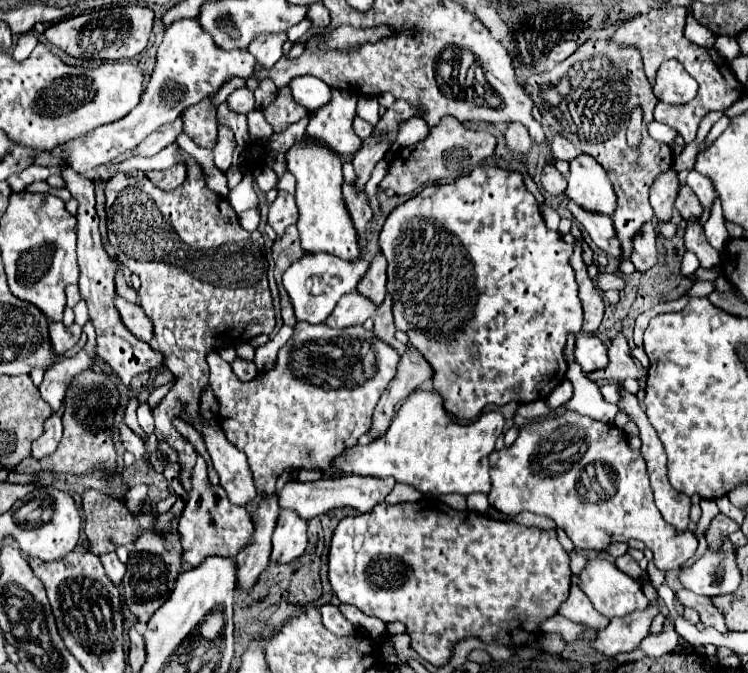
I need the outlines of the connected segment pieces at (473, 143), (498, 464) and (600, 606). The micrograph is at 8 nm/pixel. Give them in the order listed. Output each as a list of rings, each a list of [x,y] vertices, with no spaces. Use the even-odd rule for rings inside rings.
[[[441,119],[437,127],[431,127],[427,137],[419,141],[405,157],[403,151],[399,151],[399,157],[403,159],[403,165],[391,165],[385,179],[379,183],[381,189],[393,189],[395,195],[407,195],[417,191],[417,187],[431,183],[431,181],[451,181],[467,175],[473,167],[483,163],[487,157],[495,151],[495,137],[485,131],[471,131],[465,129],[457,119]]]
[[[557,408],[555,415],[545,417],[545,423],[525,425],[511,447],[493,451],[489,455],[491,467],[491,491],[489,503],[505,515],[517,515],[521,511],[531,511],[537,515],[551,517],[557,527],[561,527],[577,549],[601,551],[611,541],[639,539],[647,549],[653,551],[653,563],[657,569],[669,571],[679,569],[697,551],[695,535],[687,531],[677,531],[673,525],[663,521],[659,509],[653,503],[653,491],[649,485],[645,459],[639,451],[631,451],[627,445],[625,431],[591,417],[583,417],[575,411]]]
[[[591,559],[579,577],[581,577],[579,589],[589,597],[589,601],[593,603],[593,607],[601,615],[605,615],[607,619],[623,617],[623,615],[629,615],[633,611],[643,611],[649,605],[649,601],[645,599],[645,595],[641,591],[641,585],[637,581],[633,581],[629,575],[625,575],[623,571],[619,571],[609,561]]]

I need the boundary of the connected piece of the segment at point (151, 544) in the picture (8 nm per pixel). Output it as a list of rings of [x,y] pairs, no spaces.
[[[167,463],[167,467],[165,467],[165,477],[177,495],[177,503],[171,507],[171,511],[159,515],[159,521],[163,523],[163,531],[169,529],[169,537],[159,539],[159,535],[155,535],[155,531],[143,531],[143,535],[133,543],[131,553],[129,553],[127,575],[123,579],[123,597],[125,597],[129,611],[137,617],[139,623],[147,623],[149,617],[171,597],[175,581],[177,581],[179,573],[183,571],[183,567],[181,567],[183,565],[183,549],[181,549],[181,541],[179,541],[179,533],[177,533],[177,521],[187,503],[187,493],[181,487],[179,471],[181,471],[179,463]]]

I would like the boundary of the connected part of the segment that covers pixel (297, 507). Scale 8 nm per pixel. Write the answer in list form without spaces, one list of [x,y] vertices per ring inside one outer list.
[[[339,477],[339,479],[319,479],[311,483],[299,483],[289,481],[281,491],[277,491],[277,503],[281,509],[295,511],[301,519],[313,519],[317,515],[323,515],[327,511],[333,511],[337,507],[353,507],[359,513],[369,513],[377,503],[381,503],[393,489],[395,479],[379,479],[379,477]]]

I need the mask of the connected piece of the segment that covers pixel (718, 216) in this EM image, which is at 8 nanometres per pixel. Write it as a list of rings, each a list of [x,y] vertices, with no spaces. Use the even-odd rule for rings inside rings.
[[[719,199],[713,201],[713,205],[711,205],[711,217],[703,225],[703,229],[705,229],[705,237],[707,237],[710,245],[716,250],[722,251],[730,237],[725,227],[725,217],[721,213]]]

